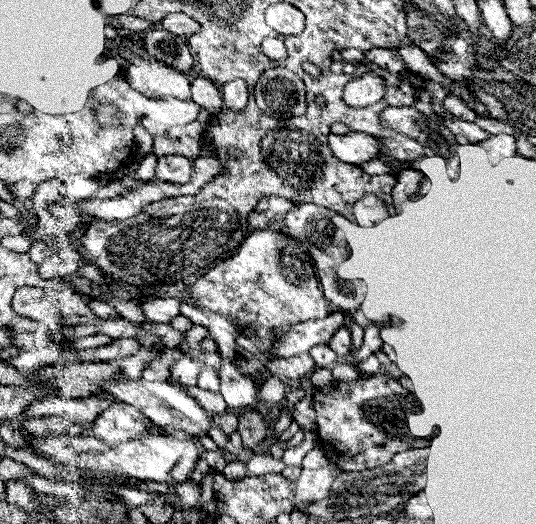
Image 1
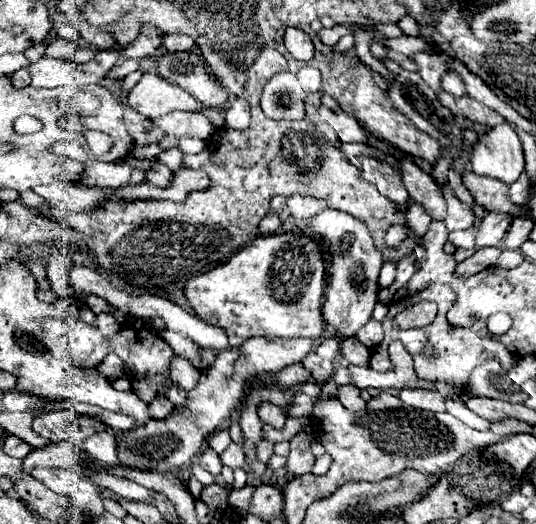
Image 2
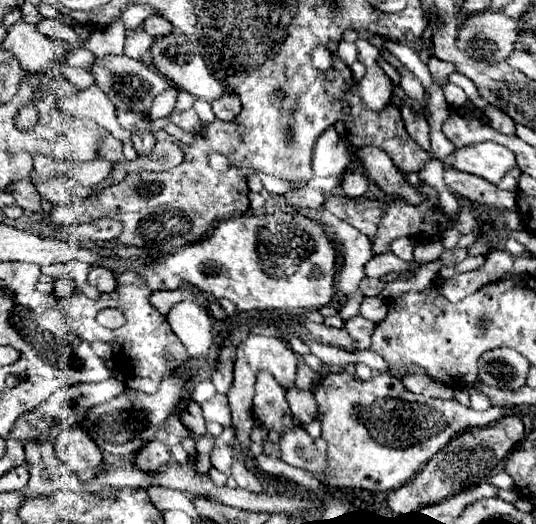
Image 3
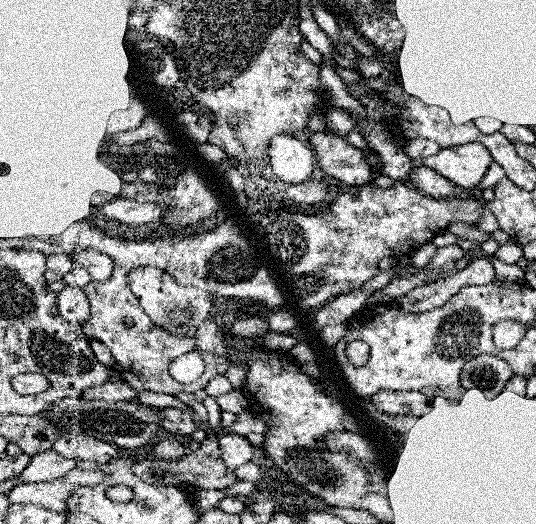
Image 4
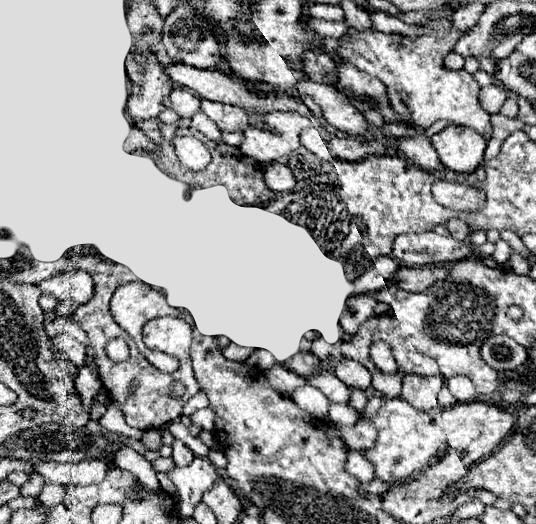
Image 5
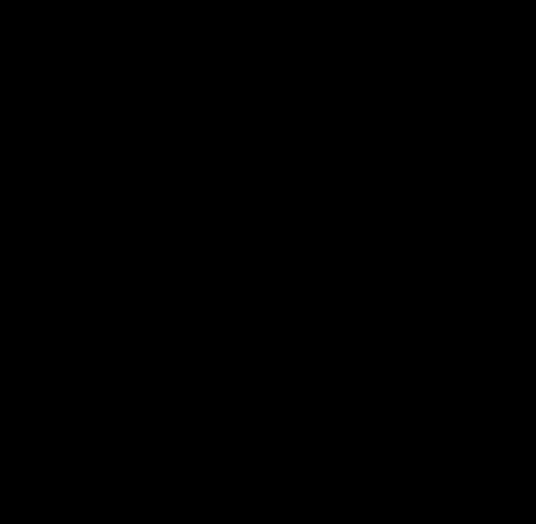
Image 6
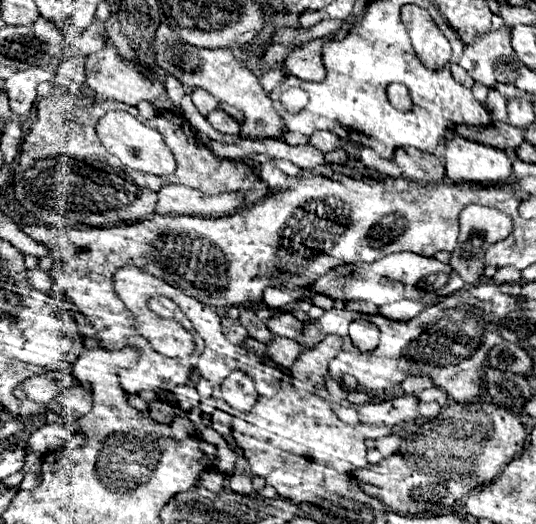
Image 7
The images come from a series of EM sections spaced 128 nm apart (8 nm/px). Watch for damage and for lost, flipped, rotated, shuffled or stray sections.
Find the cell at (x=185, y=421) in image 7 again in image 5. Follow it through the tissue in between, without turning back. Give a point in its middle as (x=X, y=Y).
(x=163, y=465)

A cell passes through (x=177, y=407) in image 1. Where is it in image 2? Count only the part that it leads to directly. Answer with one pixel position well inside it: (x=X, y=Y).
(x=6, y=301)

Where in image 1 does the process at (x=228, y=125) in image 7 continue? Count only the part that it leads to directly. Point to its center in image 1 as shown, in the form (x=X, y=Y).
(x=235, y=95)

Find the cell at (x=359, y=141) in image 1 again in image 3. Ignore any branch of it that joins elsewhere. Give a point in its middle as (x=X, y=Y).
(x=330, y=157)

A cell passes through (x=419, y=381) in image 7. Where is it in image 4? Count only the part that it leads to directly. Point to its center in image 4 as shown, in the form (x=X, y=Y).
(x=394, y=403)

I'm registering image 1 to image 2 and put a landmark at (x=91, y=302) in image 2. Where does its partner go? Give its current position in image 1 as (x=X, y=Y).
(x=85, y=282)

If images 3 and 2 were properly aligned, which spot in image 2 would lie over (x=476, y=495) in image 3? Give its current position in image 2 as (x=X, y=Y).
(x=490, y=512)

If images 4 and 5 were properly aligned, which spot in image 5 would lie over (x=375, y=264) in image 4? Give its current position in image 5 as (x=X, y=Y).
(x=389, y=235)

